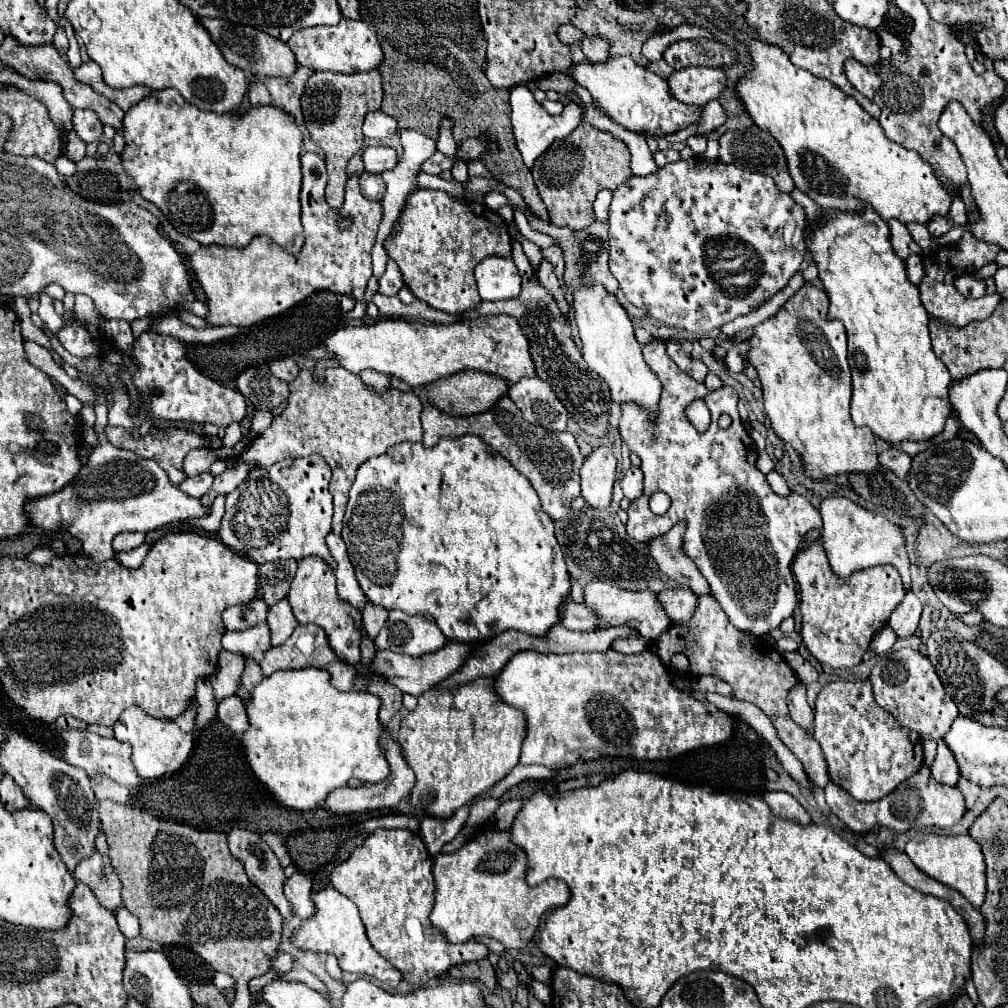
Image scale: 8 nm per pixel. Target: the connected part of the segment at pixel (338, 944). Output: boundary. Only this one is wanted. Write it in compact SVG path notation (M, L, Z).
M325 887L321 891L313 893L313 903L317 907L317 913L311 919L303 921L301 929L293 935L293 941L299 947L315 951L315 953L333 953L339 959L341 971L373 977L373 979L381 981L381 985L391 987L391 989L403 981L401 971L393 969L393 965L385 957L381 957L377 951L373 951L373 945L369 943L369 937L365 935L365 927L361 923L357 905L351 903L351 899L347 899L333 887Z

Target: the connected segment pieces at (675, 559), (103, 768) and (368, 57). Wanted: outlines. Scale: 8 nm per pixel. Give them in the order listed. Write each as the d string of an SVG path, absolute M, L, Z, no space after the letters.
M677 523L667 537L661 537L663 541L655 541L649 549L653 559L657 561L659 569L673 581L685 583L693 593L697 595L711 595L709 583L705 583L703 575L697 571L697 567L691 563L687 555L681 553L685 523Z
M63 731L63 733L59 733L59 739L63 741L61 755L65 757L65 761L75 767L85 769L87 775L93 775L93 773L109 775L111 779L125 785L133 793L137 793L139 787L143 785L143 779L137 775L137 771L133 771L129 743L117 743L115 739L105 739L105 737L93 735L89 731Z
M343 19L335 27L313 27L297 31L289 41L289 49L295 53L297 63L313 71L333 71L333 73L357 73L373 71L381 67L383 51L377 43L377 35L363 23L353 19Z

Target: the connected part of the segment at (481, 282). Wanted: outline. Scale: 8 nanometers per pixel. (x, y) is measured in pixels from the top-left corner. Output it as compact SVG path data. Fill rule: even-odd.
M485 257L475 267L475 281L483 301L513 299L521 293L521 275L509 257Z

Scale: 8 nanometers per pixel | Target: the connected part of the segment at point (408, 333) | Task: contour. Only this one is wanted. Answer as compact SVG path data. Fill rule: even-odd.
M511 315L481 317L449 325L437 325L429 321L379 319L371 325L337 329L325 341L325 347L335 353L337 361L347 371L355 375L361 369L375 369L385 375L403 379L413 389L467 369L501 377L507 381L507 385L515 385L521 377L537 375L533 357L529 353L529 341L525 339L517 319Z

